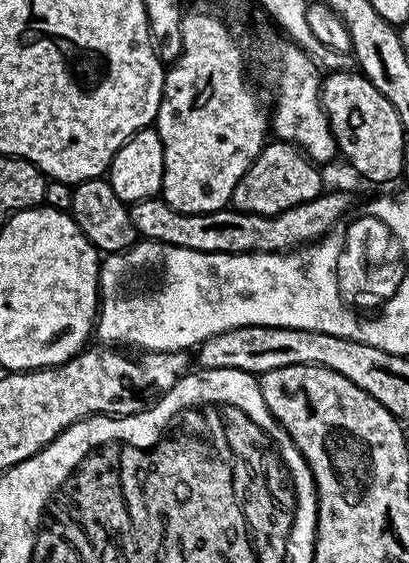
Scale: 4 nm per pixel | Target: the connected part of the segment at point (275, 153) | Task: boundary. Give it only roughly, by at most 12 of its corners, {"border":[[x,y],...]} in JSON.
{"border":[[264,143],[233,186],[236,212],[276,216],[325,191],[294,144]]}

